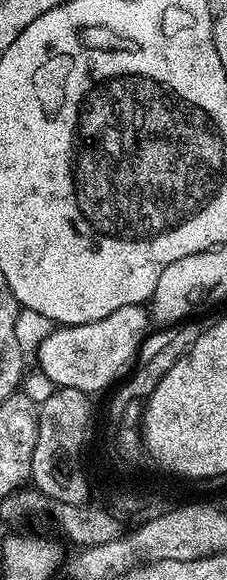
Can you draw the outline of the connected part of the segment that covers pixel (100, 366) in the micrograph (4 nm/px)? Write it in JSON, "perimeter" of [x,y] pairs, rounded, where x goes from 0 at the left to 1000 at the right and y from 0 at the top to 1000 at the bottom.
{"perimeter":[[[612,524],[537,528],[537,534],[467,541],[467,548],[432,548],[432,555],[251,564],[150,607],[150,617],[176,626],[167,641],[198,647],[247,669],[322,669],[392,679],[441,676],[454,669],[489,671],[568,647],[656,572],[656,533]]]}

